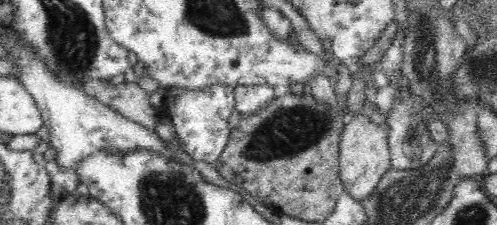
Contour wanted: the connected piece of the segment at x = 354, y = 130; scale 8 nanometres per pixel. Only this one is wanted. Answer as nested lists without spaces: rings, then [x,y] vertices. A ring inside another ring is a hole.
[[[367,111],[357,113],[357,115],[345,125],[341,143],[339,145],[340,161],[338,178],[341,178],[342,187],[358,202],[371,196],[371,193],[373,193],[373,190],[379,183],[382,175],[391,168],[391,154],[390,148],[388,147],[389,130],[390,127],[388,125],[387,130],[379,126],[379,120],[375,119]]]

